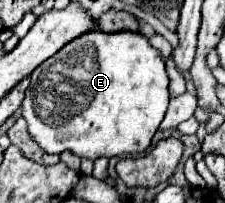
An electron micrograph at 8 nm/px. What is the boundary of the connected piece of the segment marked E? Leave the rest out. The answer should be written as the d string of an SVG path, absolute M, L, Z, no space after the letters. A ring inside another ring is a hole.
M92 28L92 32L84 32L84 36L78 36L76 40L72 40L68 46L64 46L60 52L56 52L52 58L48 58L46 62L42 62L42 64L32 72L32 76L30 76L30 86L28 86L26 98L24 98L24 102L22 102L22 116L24 116L26 122L28 122L28 132L32 134L32 138L40 144L42 150L46 150L46 152L50 152L50 154L60 154L60 152L64 152L64 150L70 150L70 152L74 152L76 156L80 156L80 158L90 158L90 160L96 160L96 158L100 158L100 156L112 158L112 156L124 156L124 154L140 154L140 152L144 152L144 150L150 146L150 142L152 142L152 138L154 138L154 134L156 134L156 130L158 130L158 126L160 126L160 122L162 122L162 118L164 118L164 112L166 112L168 102L170 102L168 84L170 84L170 78L168 78L168 74L166 74L166 64L164 64L164 60L162 60L162 54L160 54L160 50L156 50L156 48L150 44L150 40L148 40L142 32L110 32L110 34L108 34L108 32L100 32L98 28ZM58 70L68 70L68 76L66 76L66 78L58 76Z

